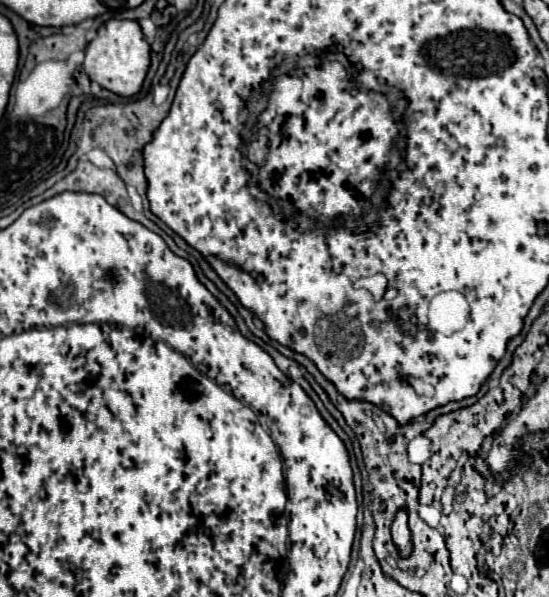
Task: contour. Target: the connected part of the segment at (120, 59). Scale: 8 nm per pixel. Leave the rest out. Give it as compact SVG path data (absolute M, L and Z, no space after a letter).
M108 20L98 28L96 38L86 46L86 58L82 62L84 72L90 80L102 88L112 90L120 96L132 96L142 88L150 66L150 46L136 20Z

